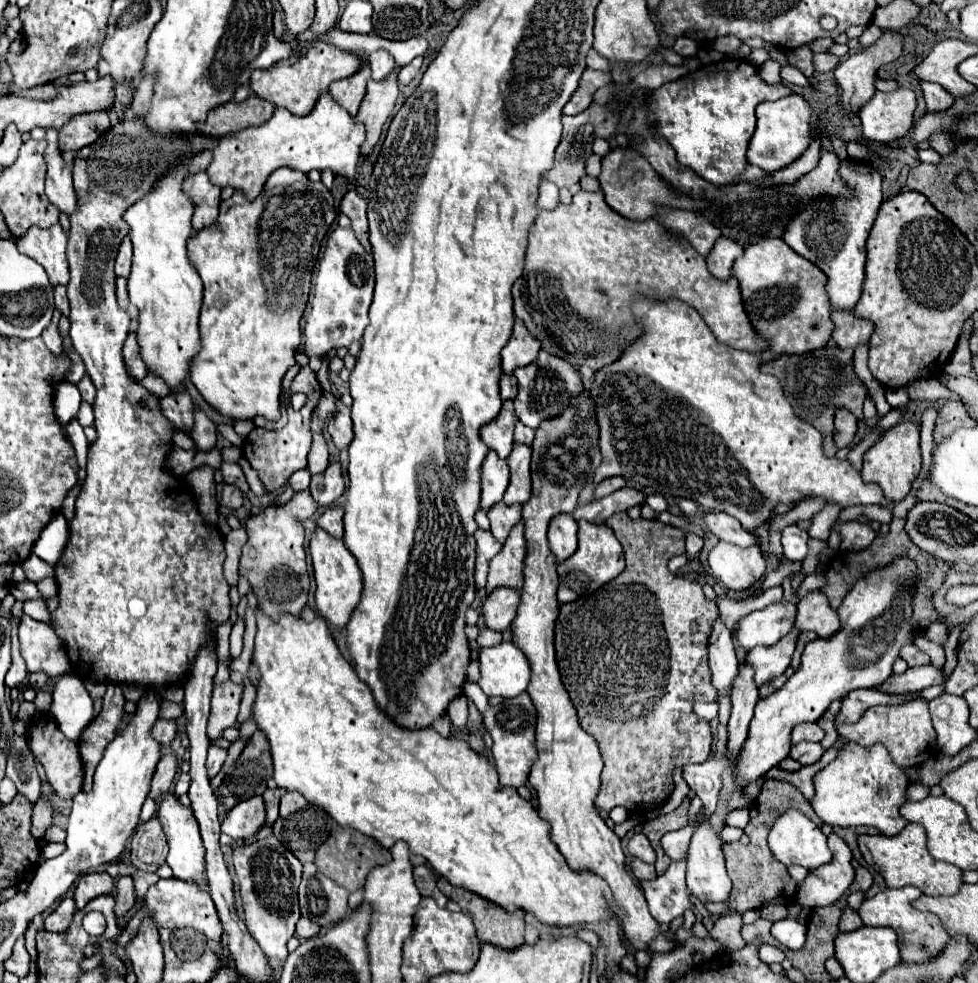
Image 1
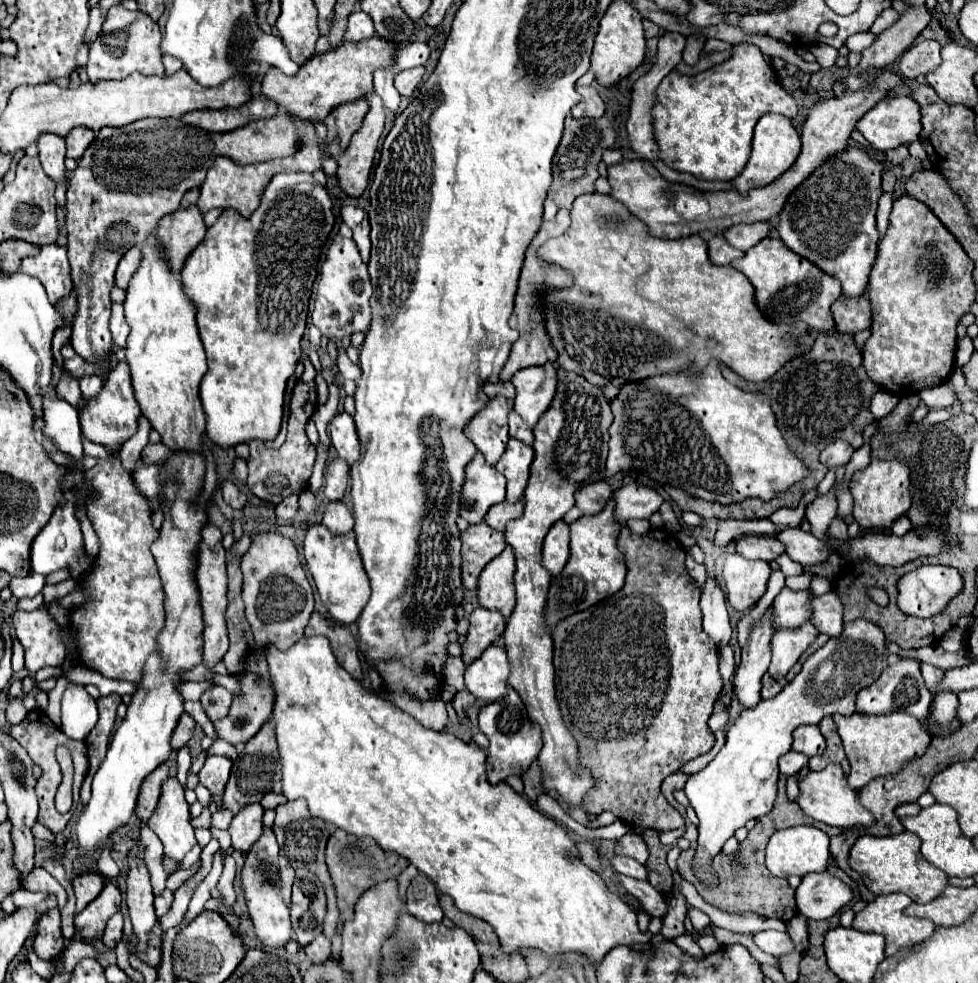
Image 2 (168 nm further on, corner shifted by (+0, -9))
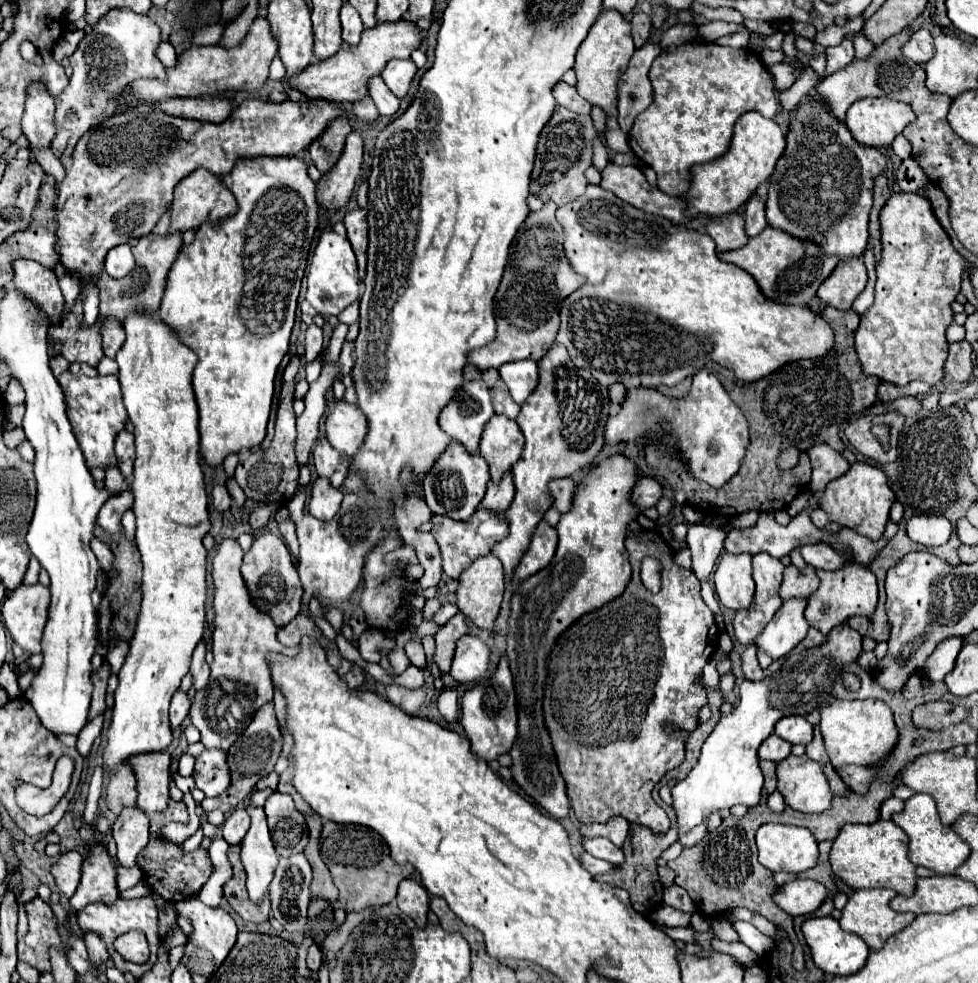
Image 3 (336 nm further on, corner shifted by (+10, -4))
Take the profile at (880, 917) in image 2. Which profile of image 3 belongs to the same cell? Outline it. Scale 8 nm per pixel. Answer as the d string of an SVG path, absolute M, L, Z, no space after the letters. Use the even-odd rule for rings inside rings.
M860 889L860 891L854 891L850 895L846 907L842 909L840 927L844 931L860 935L872 951L880 949L890 935L894 935L894 933L902 931L904 927L908 927L916 917L914 913L896 913L896 911L892 911L890 909L890 899L892 897L896 897L894 889Z

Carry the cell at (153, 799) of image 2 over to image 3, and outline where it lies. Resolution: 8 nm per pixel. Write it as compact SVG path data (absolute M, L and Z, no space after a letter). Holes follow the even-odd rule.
M130 765L118 767L118 775L108 781L108 807L114 815L120 815L126 807L136 807L136 775Z

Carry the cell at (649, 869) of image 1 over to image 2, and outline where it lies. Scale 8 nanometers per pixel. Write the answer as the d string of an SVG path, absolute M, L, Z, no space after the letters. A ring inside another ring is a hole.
M616 854L612 860L610 860L612 868L620 874L626 874L626 876L632 876L632 878L638 878L638 880L646 880L648 878L648 872L644 868L644 864L640 864L638 860L630 858L630 856L620 856Z

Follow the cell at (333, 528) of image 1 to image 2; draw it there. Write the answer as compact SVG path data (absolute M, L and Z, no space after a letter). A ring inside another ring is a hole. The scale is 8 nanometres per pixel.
M330 502L326 506L326 512L324 512L324 520L322 520L324 526L328 526L328 530L332 534L346 534L354 528L354 516L352 516L352 510L346 508L342 502Z

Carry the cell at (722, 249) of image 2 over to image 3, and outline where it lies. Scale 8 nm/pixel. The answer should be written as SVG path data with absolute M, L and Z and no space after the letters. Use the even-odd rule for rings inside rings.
M730 215L730 219L708 223L706 233L714 239L718 253L740 249L748 241L746 233L742 231L742 215Z

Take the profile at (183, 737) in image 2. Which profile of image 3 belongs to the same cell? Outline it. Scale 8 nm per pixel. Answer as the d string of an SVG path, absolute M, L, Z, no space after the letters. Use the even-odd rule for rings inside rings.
M176 691L174 699L170 703L170 727L178 729L184 723L184 719L188 717L188 711L190 711L190 701L188 701L186 693Z

